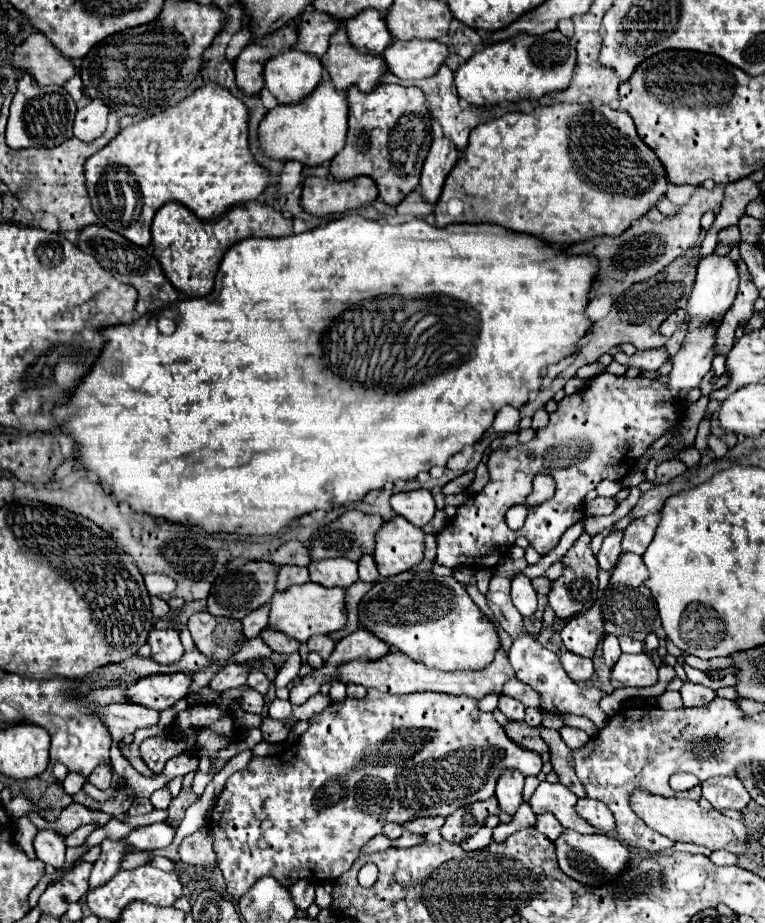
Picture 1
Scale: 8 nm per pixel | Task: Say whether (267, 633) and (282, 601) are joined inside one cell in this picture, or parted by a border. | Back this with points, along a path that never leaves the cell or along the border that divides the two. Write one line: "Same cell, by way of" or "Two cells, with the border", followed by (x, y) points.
Two cells, with the border (267, 627), (272, 627), (275, 631), (283, 632), (283, 635), (288, 635), (291, 639), (296, 639), (298, 640), (298, 642), (301, 643)

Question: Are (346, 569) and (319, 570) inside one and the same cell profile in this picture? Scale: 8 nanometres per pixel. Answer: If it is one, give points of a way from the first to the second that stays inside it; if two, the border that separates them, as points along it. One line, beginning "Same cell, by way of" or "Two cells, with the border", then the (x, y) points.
Same cell, by way of (333, 568)

